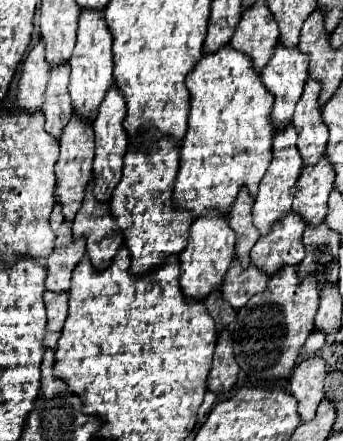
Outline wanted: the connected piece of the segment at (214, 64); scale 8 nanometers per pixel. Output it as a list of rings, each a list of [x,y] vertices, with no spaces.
[[[228,44],[216,54],[202,56],[186,78],[186,88],[190,90],[188,132],[180,146],[180,168],[172,198],[178,210],[190,210],[194,218],[212,210],[228,216],[238,190],[246,186],[254,198],[270,166],[274,138],[270,110],[274,96],[252,70],[246,54]]]

